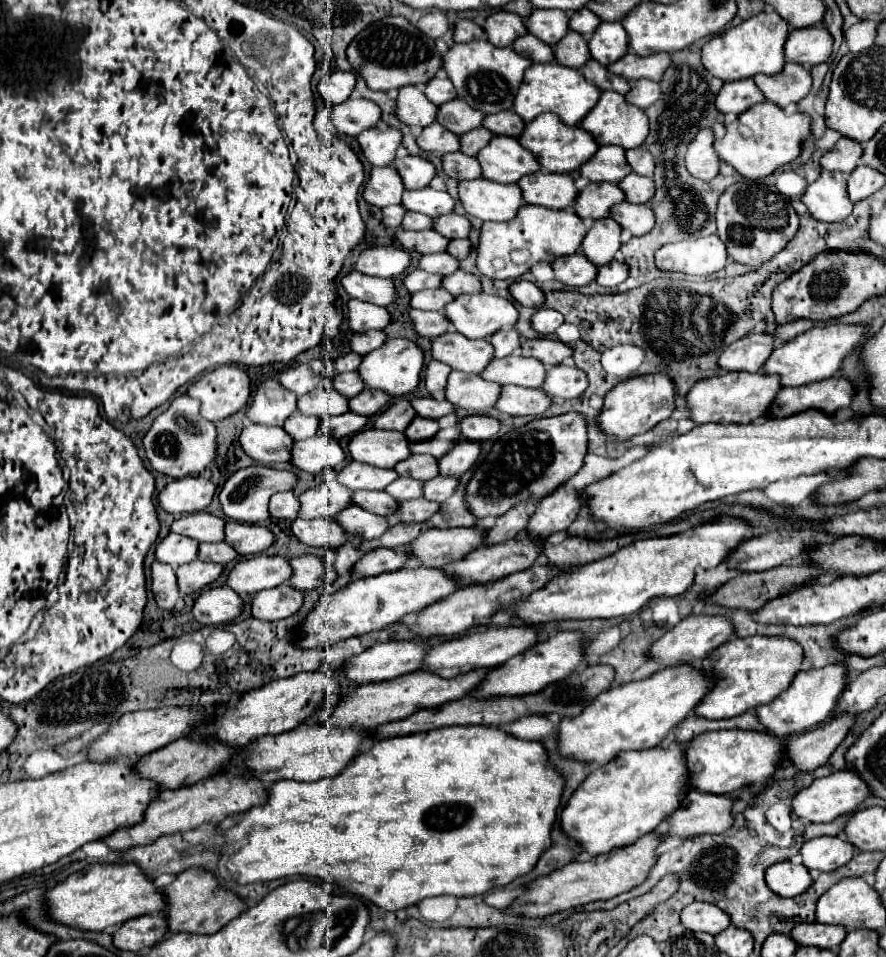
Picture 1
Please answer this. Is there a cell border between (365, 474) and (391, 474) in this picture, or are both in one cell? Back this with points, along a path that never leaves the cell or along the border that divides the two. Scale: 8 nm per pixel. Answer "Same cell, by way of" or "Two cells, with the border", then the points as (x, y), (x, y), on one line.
Same cell, by way of (378, 480)

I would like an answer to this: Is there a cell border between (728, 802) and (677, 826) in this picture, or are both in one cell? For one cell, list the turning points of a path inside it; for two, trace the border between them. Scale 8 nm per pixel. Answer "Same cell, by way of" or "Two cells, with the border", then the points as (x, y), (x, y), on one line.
Same cell, by way of (715, 803)

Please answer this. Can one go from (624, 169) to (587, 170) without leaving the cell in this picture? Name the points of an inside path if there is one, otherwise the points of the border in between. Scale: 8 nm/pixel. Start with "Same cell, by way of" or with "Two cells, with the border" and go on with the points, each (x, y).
Same cell, by way of (623, 170)

